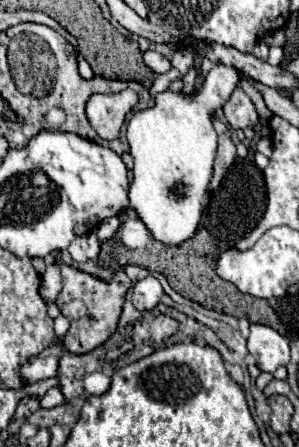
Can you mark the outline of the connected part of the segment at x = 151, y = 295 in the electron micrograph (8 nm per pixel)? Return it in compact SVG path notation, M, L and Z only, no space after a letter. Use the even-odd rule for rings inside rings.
M146 276L144 280L138 280L132 288L132 304L138 310L156 308L162 296L164 296L164 290L162 290L160 282L154 276Z

